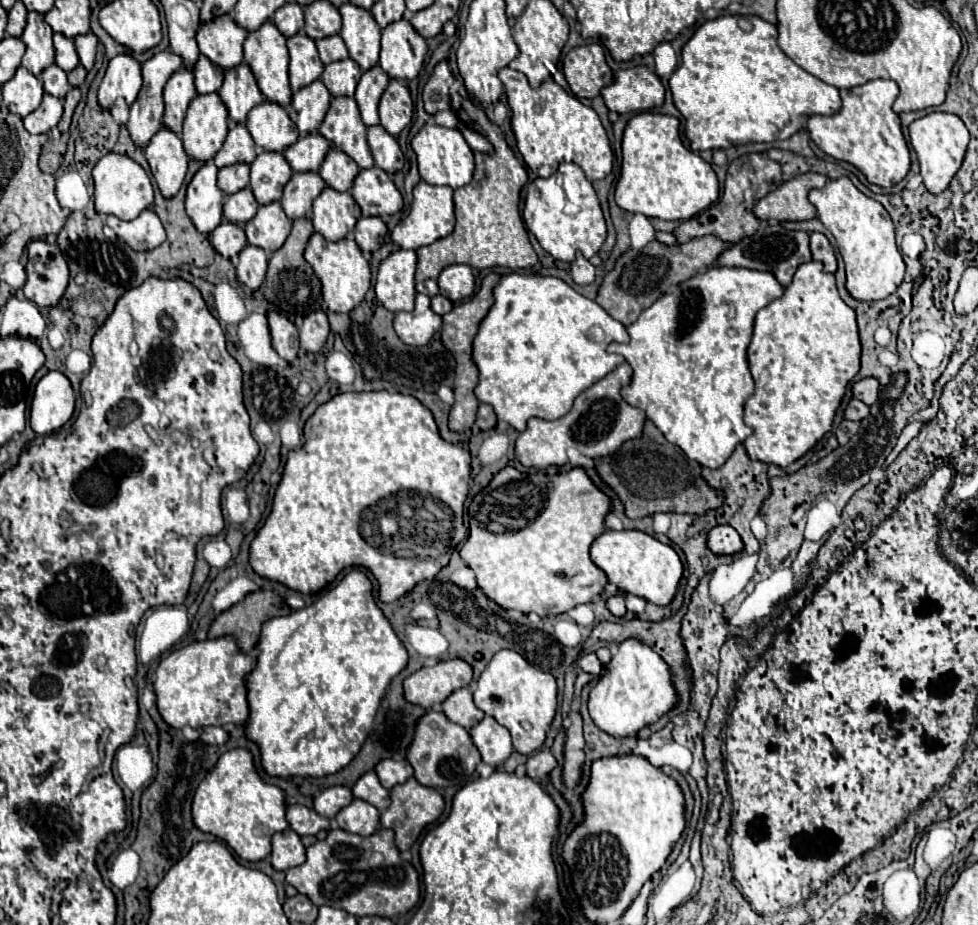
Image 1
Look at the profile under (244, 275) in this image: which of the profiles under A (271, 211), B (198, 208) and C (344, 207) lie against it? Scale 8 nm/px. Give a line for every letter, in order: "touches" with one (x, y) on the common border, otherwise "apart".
A: touches (260, 247)
B: apart
C: apart

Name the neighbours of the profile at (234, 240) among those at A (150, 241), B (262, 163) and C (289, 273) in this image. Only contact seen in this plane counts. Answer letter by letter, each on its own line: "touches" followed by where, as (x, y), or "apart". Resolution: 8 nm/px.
A: apart
B: apart
C: apart

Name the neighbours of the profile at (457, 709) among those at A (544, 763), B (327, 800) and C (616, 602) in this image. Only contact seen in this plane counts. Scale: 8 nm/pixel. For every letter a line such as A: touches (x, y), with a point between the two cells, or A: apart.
A: apart
B: apart
C: apart

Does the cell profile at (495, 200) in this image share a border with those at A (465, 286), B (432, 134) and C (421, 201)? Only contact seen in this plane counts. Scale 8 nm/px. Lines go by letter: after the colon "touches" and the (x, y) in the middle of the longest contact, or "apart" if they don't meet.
A: touches (452, 264)
B: touches (472, 174)
C: touches (453, 227)

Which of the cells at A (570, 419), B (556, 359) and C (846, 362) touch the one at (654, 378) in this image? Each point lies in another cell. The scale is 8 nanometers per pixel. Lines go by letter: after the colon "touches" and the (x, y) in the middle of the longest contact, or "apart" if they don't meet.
A: touches (627, 385)
B: touches (619, 342)
C: touches (749, 367)

